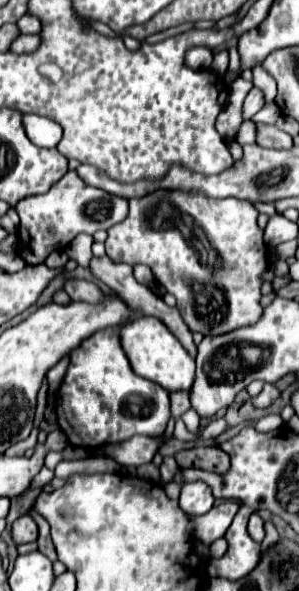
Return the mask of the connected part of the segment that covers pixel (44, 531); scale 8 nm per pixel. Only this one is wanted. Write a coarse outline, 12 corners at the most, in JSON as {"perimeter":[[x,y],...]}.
{"perimeter":[[33,508],[29,516],[39,526],[39,552],[55,562],[55,546],[49,536],[49,524]]}

